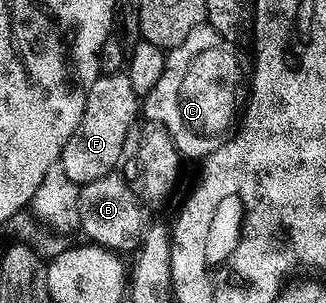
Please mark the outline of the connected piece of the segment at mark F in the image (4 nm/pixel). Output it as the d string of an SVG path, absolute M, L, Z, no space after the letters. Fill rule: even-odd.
M123 72L100 74L93 82L85 102L85 114L73 130L73 138L65 142L61 167L74 184L80 186L108 176L120 167L123 147L129 130L137 123L141 112L141 97L133 90L133 82Z

